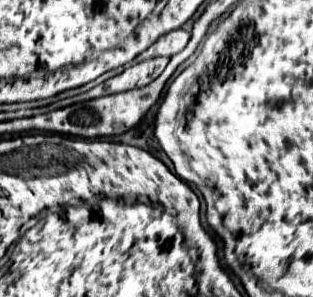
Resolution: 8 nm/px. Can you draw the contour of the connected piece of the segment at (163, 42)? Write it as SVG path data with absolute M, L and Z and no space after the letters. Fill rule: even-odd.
M183 28L169 32L167 36L161 36L155 44L151 44L151 48L147 48L147 52L141 52L133 62L141 62L147 58L157 58L157 56L173 56L177 52L181 52L189 42L189 32L185 32Z

